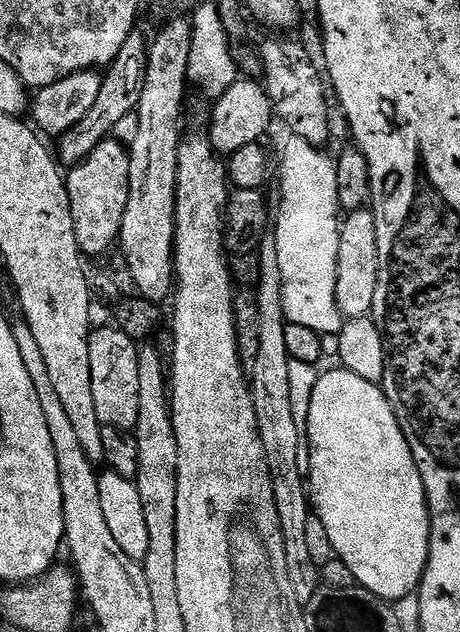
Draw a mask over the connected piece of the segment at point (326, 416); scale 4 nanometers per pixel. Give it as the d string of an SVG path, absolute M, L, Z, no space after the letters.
M334 367L326 373L320 372L317 379L317 387L313 387L313 399L309 403L309 419L305 434L306 444L309 446L309 500L314 516L325 523L325 531L329 535L329 543L333 543L335 556L349 567L355 576L355 584L358 588L367 589L373 595L377 595L388 603L394 603L403 596L414 594L423 580L423 572L427 566L427 556L431 546L431 512L427 510L427 492L421 479L419 464L413 459L413 451L403 434L403 428L399 425L397 415L389 403L389 399L383 394L382 388L376 382L369 379L361 379L361 375L353 375L353 371L342 367Z

